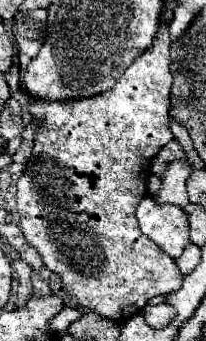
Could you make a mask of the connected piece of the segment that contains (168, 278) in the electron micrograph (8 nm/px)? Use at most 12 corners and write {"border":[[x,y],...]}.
{"border":[[170,33],[104,93],[34,99],[26,241],[126,321],[182,287],[138,227],[170,135]]}

